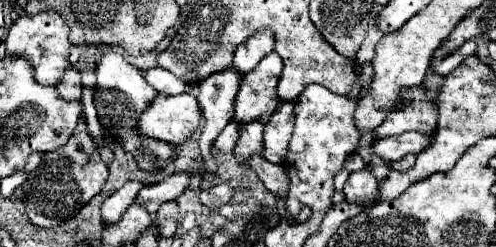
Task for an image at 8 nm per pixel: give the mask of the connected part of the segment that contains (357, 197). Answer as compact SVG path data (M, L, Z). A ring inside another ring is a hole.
M361 169L349 175L343 193L349 201L375 201L377 197L377 179L369 169Z

